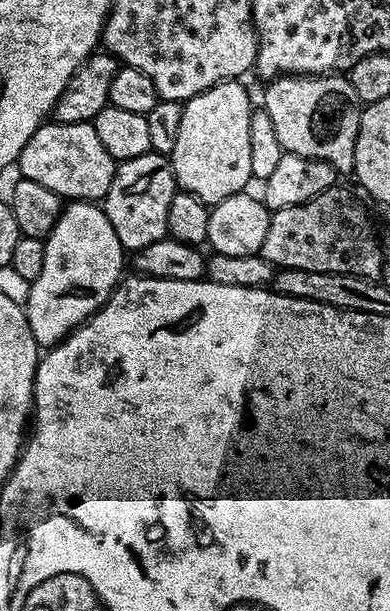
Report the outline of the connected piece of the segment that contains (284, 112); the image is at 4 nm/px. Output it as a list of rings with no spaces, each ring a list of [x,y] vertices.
[[[342,73],[328,75],[280,75],[265,84],[261,106],[272,117],[283,152],[319,159],[332,165],[339,176],[349,176],[356,161],[356,137],[360,104],[356,89]]]

